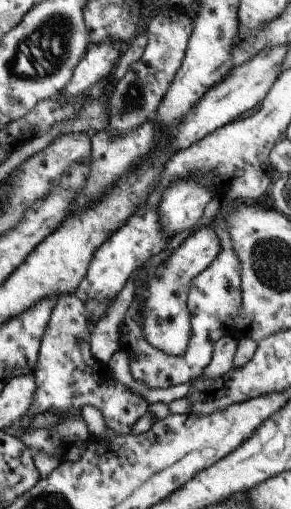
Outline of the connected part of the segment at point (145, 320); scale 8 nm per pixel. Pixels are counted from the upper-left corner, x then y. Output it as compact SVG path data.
M203 227L191 233L157 266L139 269L134 278L134 296L140 301L140 327L143 338L155 349L168 355L181 356L190 337L189 311L186 307L190 280L196 277L220 251L216 234Z

